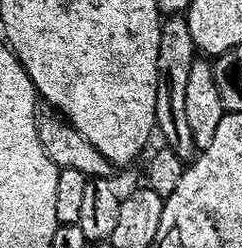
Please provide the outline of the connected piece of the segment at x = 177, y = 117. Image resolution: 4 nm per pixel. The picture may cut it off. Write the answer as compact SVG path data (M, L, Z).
M167 16L160 27L160 51L156 55L158 82L156 83L154 124L157 132L159 134L162 132L162 137L166 140L163 141L165 148L176 151L176 155L180 155L180 159L184 162L189 162L196 153L192 131L188 128L188 118L186 117L188 74L195 59L196 50L192 31L188 31L185 16Z

